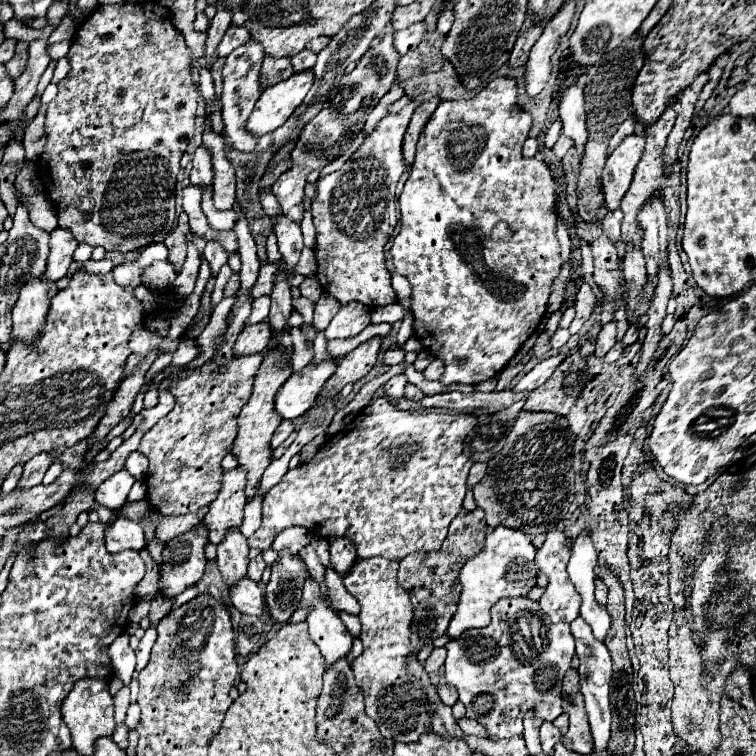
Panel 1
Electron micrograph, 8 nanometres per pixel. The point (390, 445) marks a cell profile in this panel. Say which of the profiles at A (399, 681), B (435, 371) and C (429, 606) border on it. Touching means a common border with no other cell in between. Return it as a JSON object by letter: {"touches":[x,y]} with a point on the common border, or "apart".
{"A":{"touches":[379,556]},"B":"apart","C":{"touches":[439,547]}}

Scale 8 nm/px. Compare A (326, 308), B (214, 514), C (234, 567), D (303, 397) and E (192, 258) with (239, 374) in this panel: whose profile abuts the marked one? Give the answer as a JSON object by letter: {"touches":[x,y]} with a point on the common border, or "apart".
{"A":"apart","B":{"touches":[219,489]},"C":"apart","D":"apart","E":"apart"}

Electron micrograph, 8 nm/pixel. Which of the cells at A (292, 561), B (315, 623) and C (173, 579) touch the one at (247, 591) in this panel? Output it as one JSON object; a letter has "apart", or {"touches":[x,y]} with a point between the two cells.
{"A":{"touches":[265,602]},"B":"apart","C":"apart"}

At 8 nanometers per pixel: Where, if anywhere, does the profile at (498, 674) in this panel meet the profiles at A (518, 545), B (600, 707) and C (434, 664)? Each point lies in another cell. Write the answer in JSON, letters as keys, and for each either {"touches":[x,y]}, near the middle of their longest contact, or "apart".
{"A":{"touches":[491,615]},"B":{"touches":[572,637]},"C":{"touches":[445,657]}}

